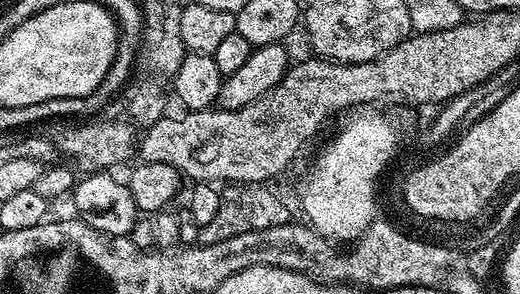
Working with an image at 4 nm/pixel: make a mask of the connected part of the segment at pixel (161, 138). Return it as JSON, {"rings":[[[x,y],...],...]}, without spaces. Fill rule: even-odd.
{"rings":[[[309,57],[306,63],[294,62],[285,75],[276,83],[276,85],[267,92],[263,97],[259,97],[255,101],[251,101],[251,105],[243,105],[243,109],[235,109],[234,111],[223,111],[220,109],[210,109],[208,111],[191,111],[182,114],[182,119],[171,119],[164,117],[158,120],[157,123],[151,125],[145,130],[139,142],[139,155],[146,163],[162,163],[163,165],[171,165],[176,171],[180,171],[182,176],[189,181],[200,181],[202,183],[216,184],[217,179],[222,179],[220,182],[225,185],[261,185],[265,179],[273,179],[297,154],[301,151],[301,146],[324,125],[330,118],[329,116],[329,62],[328,59],[320,57]]]}

